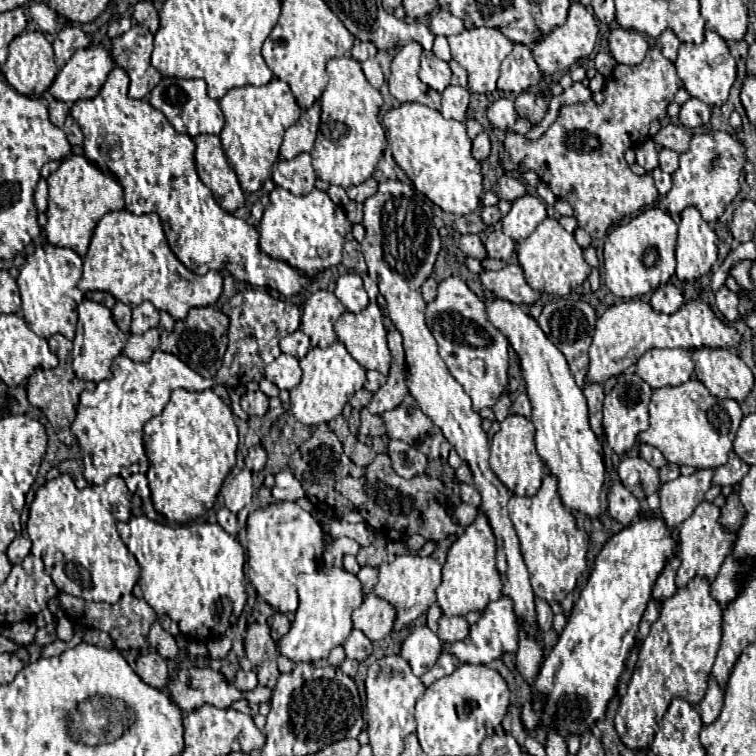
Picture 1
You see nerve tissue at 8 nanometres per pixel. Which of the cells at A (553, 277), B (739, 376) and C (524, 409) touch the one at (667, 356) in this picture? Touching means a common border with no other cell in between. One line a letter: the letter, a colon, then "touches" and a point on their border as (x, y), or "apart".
A: apart
B: touches (692, 360)
C: apart

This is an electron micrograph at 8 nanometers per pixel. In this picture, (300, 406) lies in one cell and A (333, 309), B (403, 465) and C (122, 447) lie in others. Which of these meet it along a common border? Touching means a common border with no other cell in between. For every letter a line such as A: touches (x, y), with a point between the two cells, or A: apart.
A: touches (324, 348)
B: apart
C: apart

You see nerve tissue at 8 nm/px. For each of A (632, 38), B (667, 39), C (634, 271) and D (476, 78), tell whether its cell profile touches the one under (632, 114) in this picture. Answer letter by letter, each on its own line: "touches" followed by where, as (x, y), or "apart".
A: touches (635, 64)
B: touches (663, 54)
C: touches (641, 210)
D: apart

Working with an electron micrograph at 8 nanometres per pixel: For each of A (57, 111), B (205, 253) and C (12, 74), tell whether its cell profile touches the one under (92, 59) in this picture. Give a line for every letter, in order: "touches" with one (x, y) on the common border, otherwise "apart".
A: touches (57, 98)
B: touches (98, 91)
C: touches (53, 80)

